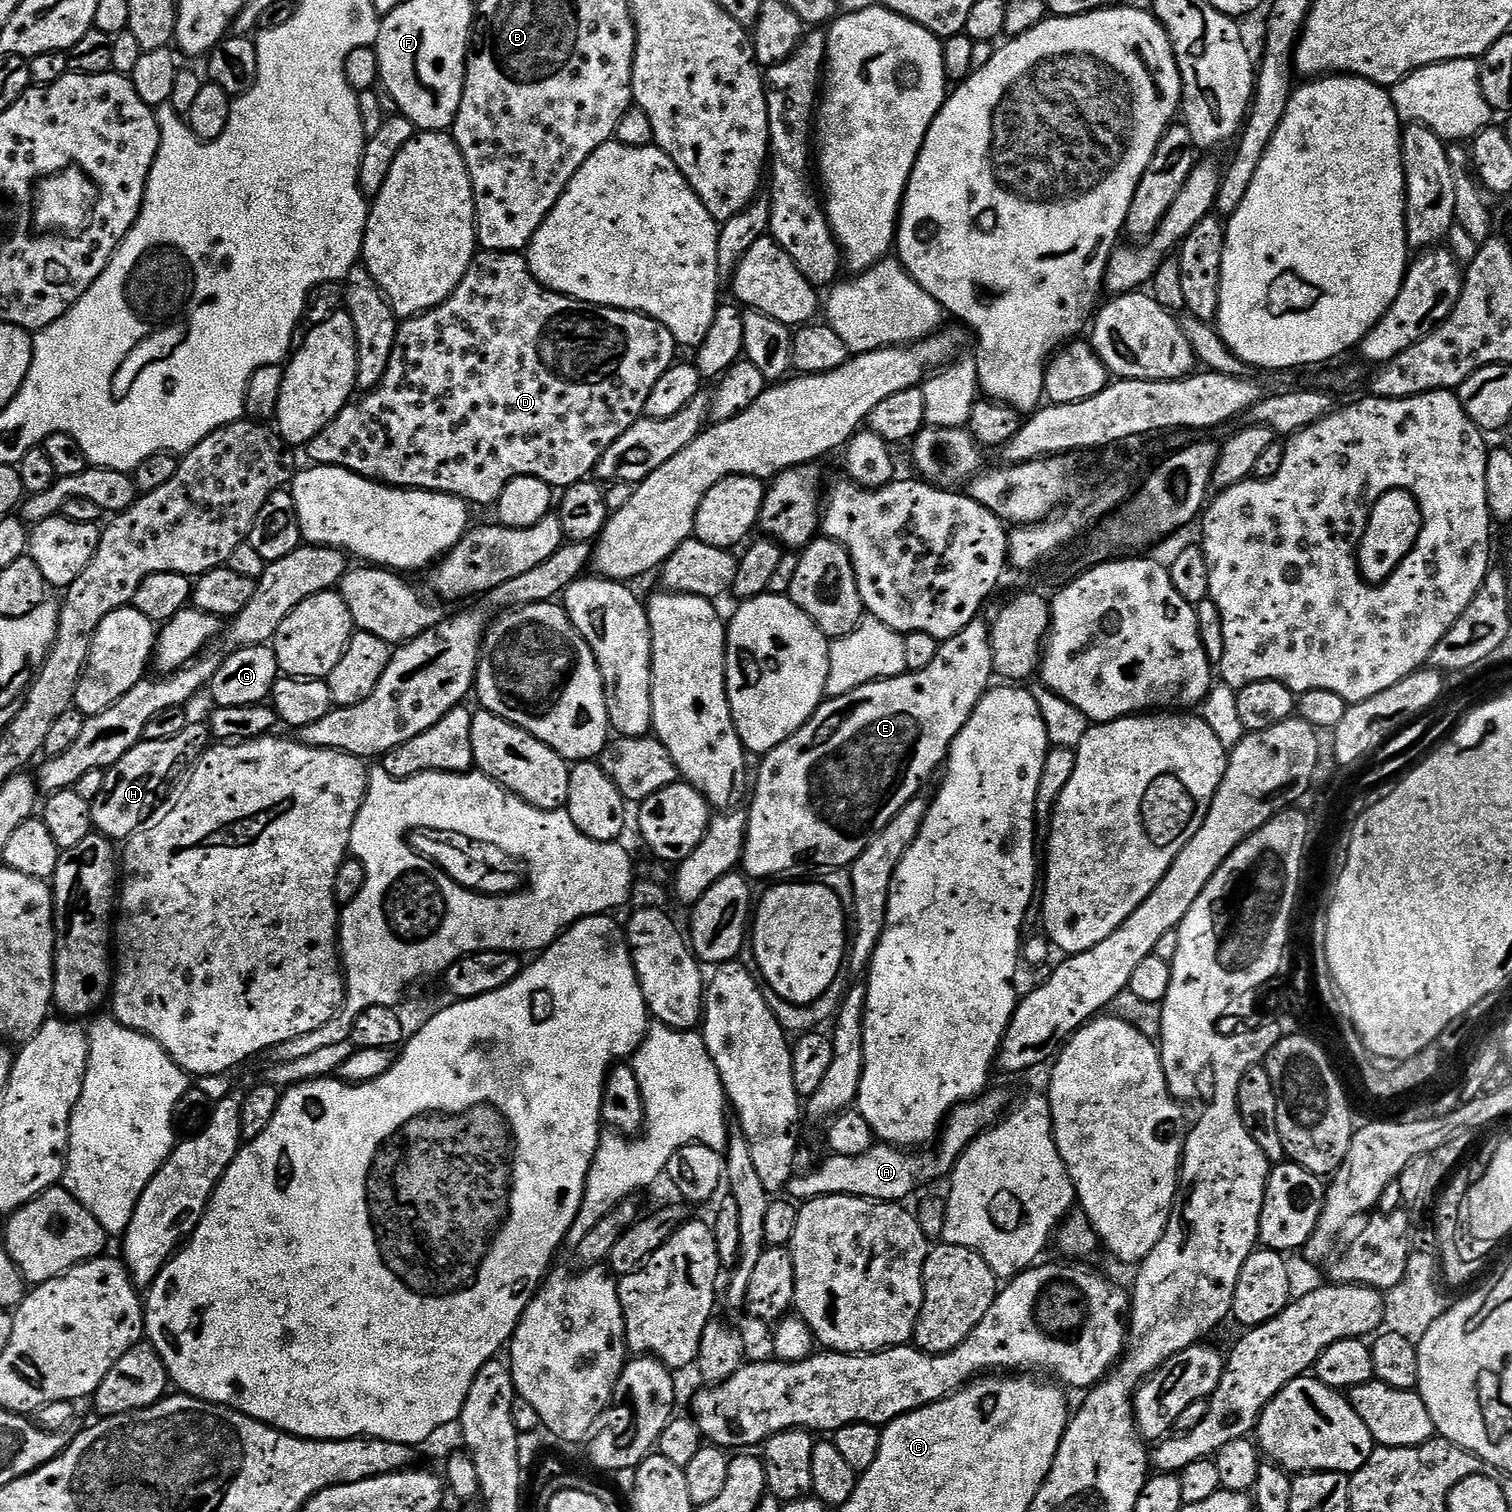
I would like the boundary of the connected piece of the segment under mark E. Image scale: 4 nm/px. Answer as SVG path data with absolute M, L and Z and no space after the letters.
M980 618L970 621L958 635L943 641L936 649L934 662L930 662L930 666L926 666L922 670L905 671L902 676L892 676L889 680L875 680L866 686L858 686L854 690L850 690L850 694L825 699L824 703L816 709L815 714L793 736L786 738L778 747L766 753L761 759L764 761L760 764L760 773L756 776L756 789L752 792L752 805L747 805L746 808L748 833L744 843L742 861L742 872L745 877L751 878L753 881L755 881L754 879L764 880L767 876L780 876L783 872L798 867L799 864L817 864L820 868L847 869L858 858L858 854L862 854L862 850L866 850L870 838L874 838L874 834L878 830L882 830L882 826L886 826L886 822L890 822L890 818L894 818L894 814L898 814L898 810L902 810L902 806L906 806L906 802L910 802L910 798L918 795L921 791L920 783L930 779L932 771L936 767L937 771L945 763L948 757L948 747L952 745L954 738L970 718L974 706L988 691L990 687L988 679L993 679L992 650L988 647L990 628L985 621L984 624L982 621L983 619Z

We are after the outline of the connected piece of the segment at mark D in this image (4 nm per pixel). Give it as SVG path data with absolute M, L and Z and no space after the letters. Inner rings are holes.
M477 251L476 256L472 260L472 265L466 270L466 274L462 278L462 282L454 290L454 294L446 302L442 302L436 308L431 308L428 312L423 312L420 316L409 316L396 329L396 341L394 348L390 354L388 369L384 377L378 382L376 388L371 392L361 395L355 402L349 402L347 406L327 424L320 433L306 446L306 452L313 465L321 468L345 468L351 472L356 472L359 476L365 476L368 480L376 480L380 484L386 484L389 488L420 488L423 492L445 492L447 496L457 496L459 500L467 502L469 505L488 504L495 505L497 498L502 494L504 487L510 483L516 476L533 476L534 478L542 478L542 482L546 482L553 490L563 490L569 488L571 484L577 484L580 480L587 480L596 471L596 464L602 458L602 454L606 454L606 450L615 440L622 438L622 434L626 434L626 430L630 430L630 426L634 426L636 421L644 416L644 407L646 406L646 398L650 398L650 390L654 390L654 386L658 383L658 378L662 378L662 374L666 374L666 370L671 368L677 359L678 345L676 340L670 334L670 330L666 330L666 326L662 326L657 320L650 319L640 312L627 312L621 308L603 308L597 304L587 304L581 300L575 300L569 296L563 296L557 292L550 292L542 287L539 282L532 277L532 271L528 269L527 259L520 252L485 252Z

